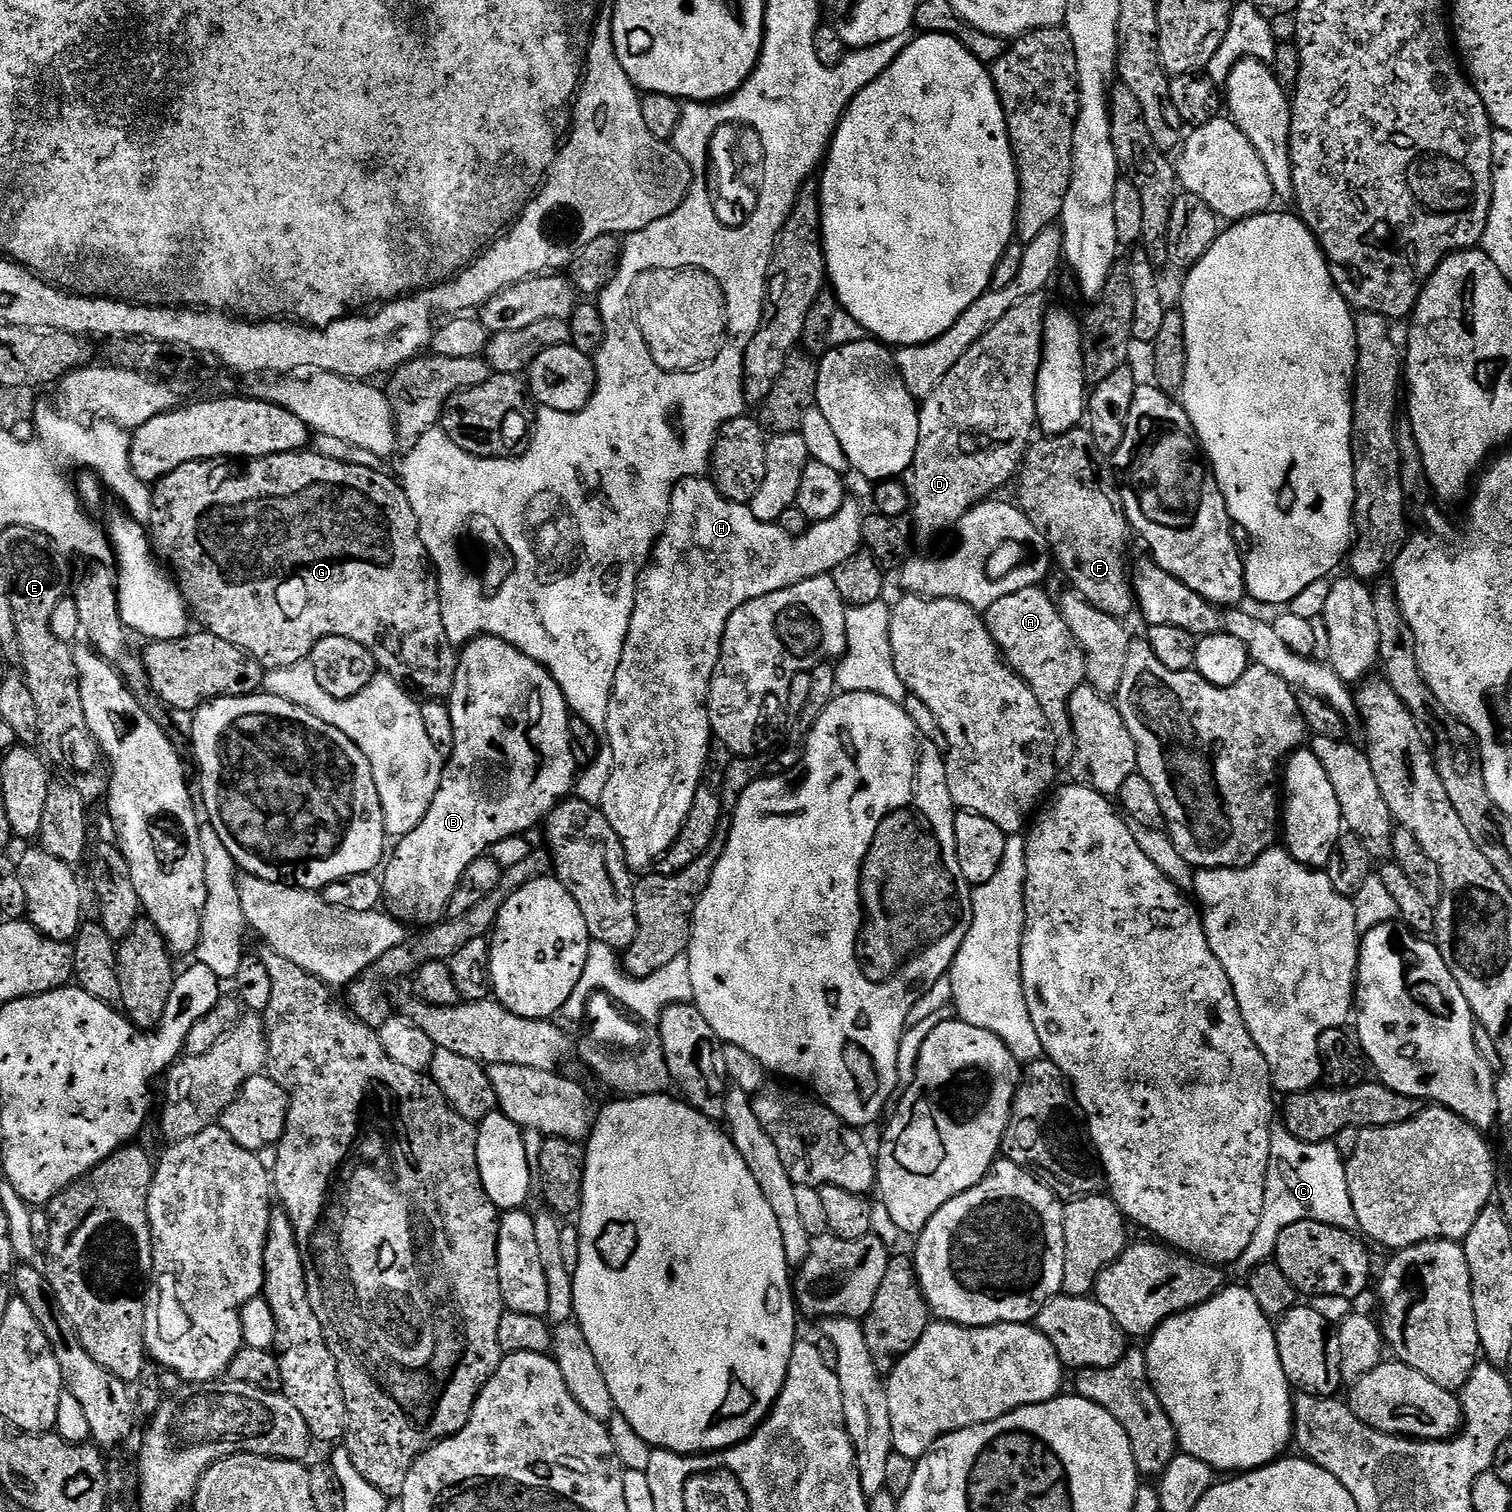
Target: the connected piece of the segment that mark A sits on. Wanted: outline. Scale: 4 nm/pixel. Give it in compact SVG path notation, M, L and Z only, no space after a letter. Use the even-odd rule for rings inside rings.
M1037 586L1006 594L1006 598L998 598L994 606L983 609L982 615L1004 663L1024 679L1030 690L1034 690L1034 698L1038 698L1038 706L1042 706L1042 714L1054 741L1057 765L1068 766L1072 763L1076 749L1068 703L1070 694L1074 694L1074 690L1085 683L1086 666L1082 650L1076 645L1057 603L1042 589Z

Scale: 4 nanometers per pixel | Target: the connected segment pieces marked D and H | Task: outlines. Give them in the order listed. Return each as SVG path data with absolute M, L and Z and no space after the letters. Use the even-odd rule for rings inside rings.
M1036 292L1033 296L1026 297L1021 304L1014 306L1006 314L1002 314L1002 318L998 318L998 322L994 322L994 326L990 326L990 330L986 330L986 334L982 334L982 338L978 342L974 342L974 346L970 346L970 350L966 350L966 354L962 354L962 358L958 358L958 362L954 362L950 374L946 374L946 378L942 378L940 385L930 395L923 397L922 403L919 405L918 450L914 454L914 462L910 469L910 477L912 476L910 516L916 519L916 532L922 539L932 540L935 536L950 531L951 528L953 531L966 513L972 511L976 505L983 504L985 500L995 497L999 493L996 491L1003 484L1010 483L1011 480L1013 483L1014 477L1019 473L1023 460L1028 455L1028 449L1032 447L1034 437L1038 432L1036 383L1038 382L1038 370L1044 361L1044 315L1048 313L1050 307L1050 301L1046 297L1044 292Z
M687 476L686 478L682 478L679 482L674 486L674 490L672 491L672 501L670 502L670 514L668 515L668 524L664 528L664 535L660 537L660 540L656 544L656 548L653 550L650 562L644 565L643 572L640 573L640 580L636 583L636 601L634 602L634 610L632 611L632 617L630 618L630 630L628 631L628 637L626 638L626 642L624 643L624 649L622 650L622 658L618 662L618 674L614 678L614 686L612 687L612 697L610 698L610 714L606 718L606 722L603 726L603 731L605 733L608 732L608 742L606 742L607 747L612 751L612 768L609 770L609 780L605 784L605 792L602 803L602 811L610 822L610 826L614 830L614 834L616 835L616 839L619 840L620 845L622 846L622 850L624 851L624 861L628 864L629 869L637 870L636 868L644 868L640 870L648 870L653 867L659 861L660 857L664 855L664 853L670 850L670 846L676 841L678 838L678 834L682 830L682 826L688 814L690 812L690 806L694 802L694 794L696 793L697 786L702 782L702 777L700 776L704 772L704 763L708 760L708 747L713 747L714 737L712 734L712 727L710 726L710 718L708 717L708 683L712 681L712 671L716 669L718 666L718 658L720 657L720 647L722 646L722 638L724 637L724 631L726 630L726 622L730 618L730 614L734 614L734 610L738 610L738 606L742 606L746 602L750 602L754 598L762 598L766 594L774 594L778 590L782 590L783 588L789 588L790 586L794 586L798 582L802 582L803 580L809 580L810 578L814 578L815 576L823 576L825 574L831 574L840 563L845 562L846 559L850 558L852 555L859 553L861 551L862 545L864 543L864 518L866 512L865 509L862 510L858 505L852 501L852 498L845 499L844 505L842 506L842 510L838 510L838 514L834 514L834 518L830 518L829 520L821 520L819 522L813 523L811 527L809 527L807 535L800 536L798 538L792 537L788 534L784 529L780 528L779 523L775 524L767 524L766 522L762 522L758 518L754 518L754 514L752 513L751 507L747 504L735 504L734 502L730 502L725 498L725 496L721 496L719 490L716 488L716 485L712 483L711 479L701 478L699 476Z

